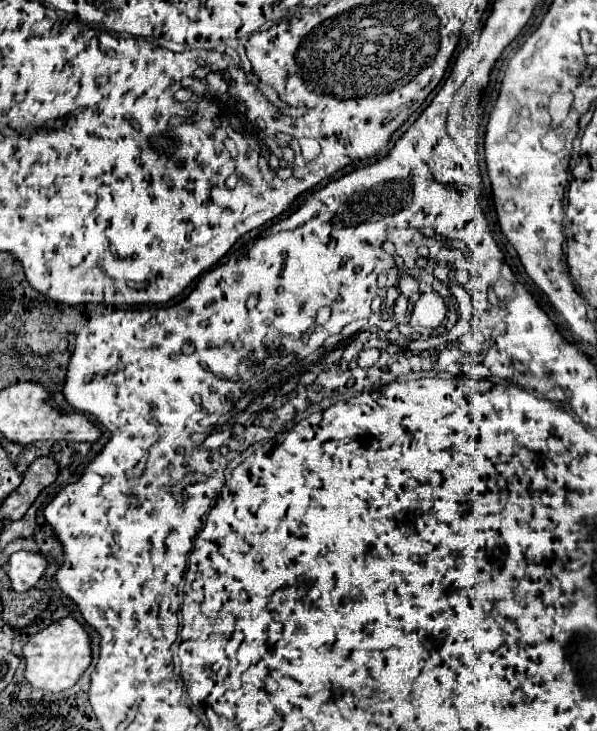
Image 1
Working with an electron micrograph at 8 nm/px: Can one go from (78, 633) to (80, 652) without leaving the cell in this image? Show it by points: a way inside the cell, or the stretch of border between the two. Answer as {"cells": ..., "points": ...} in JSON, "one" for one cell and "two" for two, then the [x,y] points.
{"cells":"one","points":[[81,643]]}

